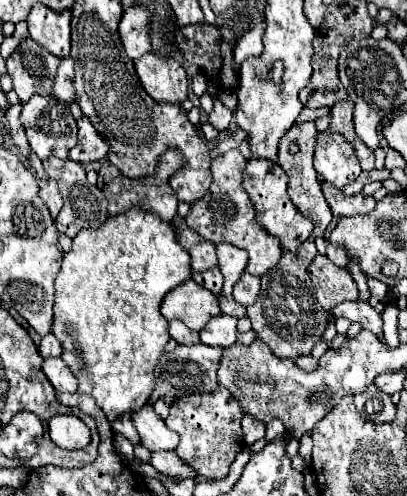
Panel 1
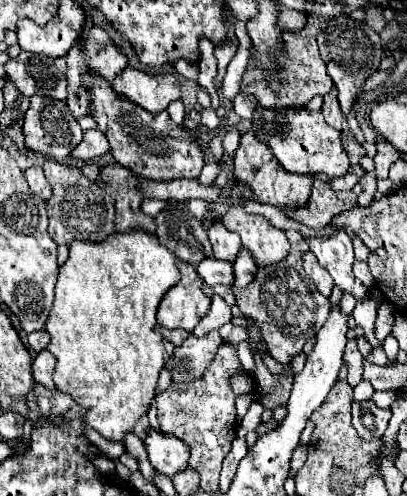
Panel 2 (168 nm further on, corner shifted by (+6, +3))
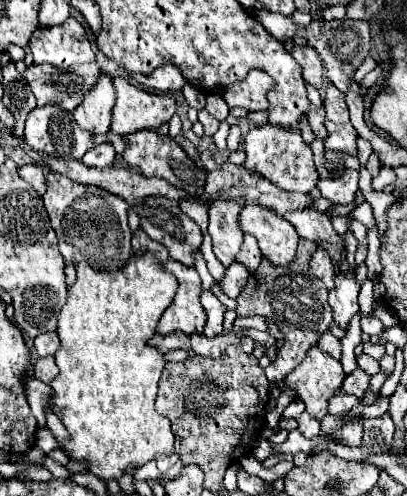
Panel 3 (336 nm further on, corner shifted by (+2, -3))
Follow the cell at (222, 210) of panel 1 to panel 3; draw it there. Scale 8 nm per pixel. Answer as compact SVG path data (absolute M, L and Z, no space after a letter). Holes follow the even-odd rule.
M260 203L244 205L240 211L240 227L244 233L258 239L262 255L274 265L290 263L290 259L294 259L300 237L294 231L294 225L272 209L262 207Z

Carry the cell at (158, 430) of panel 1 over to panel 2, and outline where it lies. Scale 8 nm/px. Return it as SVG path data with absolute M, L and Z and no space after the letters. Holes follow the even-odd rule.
M154 427L146 429L146 439L144 439L150 463L156 471L172 477L174 473L186 469L188 465L188 445L180 441L178 437L156 431Z

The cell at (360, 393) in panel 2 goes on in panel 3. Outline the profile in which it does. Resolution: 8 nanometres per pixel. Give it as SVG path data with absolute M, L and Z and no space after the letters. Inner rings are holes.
M336 393L328 399L328 413L330 415L340 415L340 413L350 411L352 407L358 405L358 397L356 395L348 395L348 393Z

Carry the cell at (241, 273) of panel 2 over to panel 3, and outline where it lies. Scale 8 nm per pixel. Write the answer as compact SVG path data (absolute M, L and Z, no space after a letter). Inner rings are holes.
M244 235L244 241L242 241L242 247L240 247L240 253L238 253L236 261L246 265L246 269L250 273L254 273L254 269L260 263L260 259L262 259L262 253L258 249L258 243L256 243L254 235Z

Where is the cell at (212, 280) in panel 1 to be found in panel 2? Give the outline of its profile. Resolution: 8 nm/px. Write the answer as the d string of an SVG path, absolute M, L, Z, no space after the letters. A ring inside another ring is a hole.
M214 257L202 261L198 267L196 267L196 273L202 277L202 281L210 287L216 287L216 285L232 285L232 265L228 261L218 261Z

